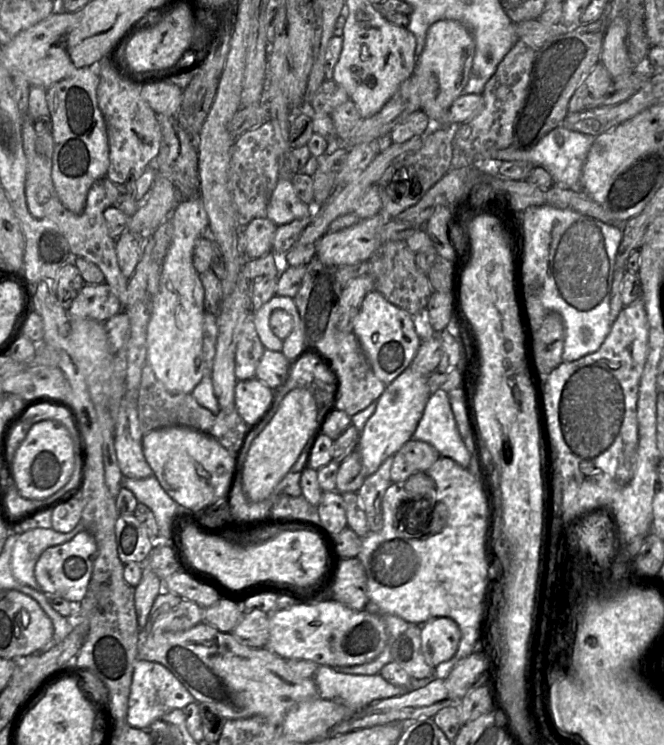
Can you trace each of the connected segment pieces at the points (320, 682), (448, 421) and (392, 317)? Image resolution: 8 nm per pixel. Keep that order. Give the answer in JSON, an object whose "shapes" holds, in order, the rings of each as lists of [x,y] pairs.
{"shapes":[[[[453,657],[444,669],[435,669],[434,675],[428,678],[414,680],[413,688],[395,686],[387,682],[380,674],[373,675],[352,675],[336,671],[333,667],[319,665],[314,673],[313,679],[318,689],[318,697],[326,700],[332,700],[344,704],[351,711],[357,712],[373,701],[386,699],[389,697],[400,696],[408,693],[410,690],[421,688],[431,682],[433,679],[446,677],[447,671],[455,664]]],[[[447,392],[432,393],[412,439],[431,444],[441,457],[449,457],[460,466],[468,468],[470,452],[459,434]]],[[[376,289],[364,297],[354,319],[353,333],[366,354],[374,374],[386,385],[410,366],[422,343],[416,333],[412,316],[389,303]]]]}

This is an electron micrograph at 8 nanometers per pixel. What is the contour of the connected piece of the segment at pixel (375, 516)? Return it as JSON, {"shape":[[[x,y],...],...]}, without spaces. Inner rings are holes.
{"shape":[[[393,456],[386,458],[374,474],[365,478],[357,491],[370,532],[378,532],[383,527],[382,499],[392,483],[390,477],[392,463]]]}

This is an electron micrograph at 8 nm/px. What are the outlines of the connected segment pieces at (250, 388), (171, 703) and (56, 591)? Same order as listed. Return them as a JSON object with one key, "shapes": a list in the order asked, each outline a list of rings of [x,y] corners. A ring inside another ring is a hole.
{"shapes":[[[[256,377],[237,381],[234,388],[236,411],[247,424],[253,423],[270,402],[272,389]]],[[[137,660],[128,699],[127,724],[134,728],[148,729],[158,718],[174,709],[183,709],[195,702],[195,698],[183,684],[162,664]]],[[[84,529],[70,541],[47,548],[40,555],[34,569],[40,590],[80,604],[87,595],[98,549],[94,536]]]]}

